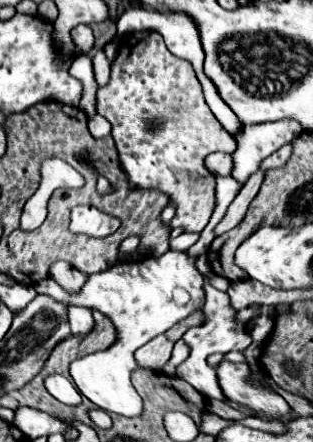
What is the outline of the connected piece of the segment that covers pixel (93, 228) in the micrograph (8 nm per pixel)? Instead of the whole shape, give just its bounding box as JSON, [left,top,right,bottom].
[71,206,121,236]

